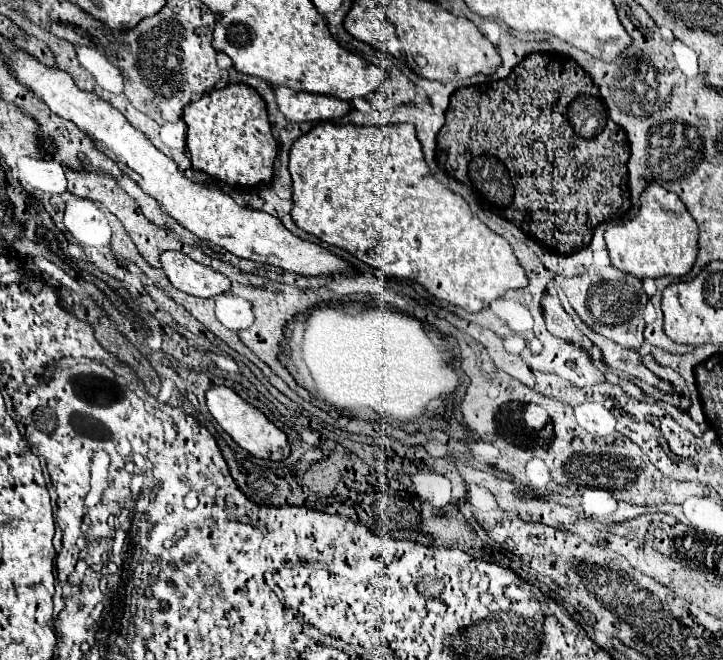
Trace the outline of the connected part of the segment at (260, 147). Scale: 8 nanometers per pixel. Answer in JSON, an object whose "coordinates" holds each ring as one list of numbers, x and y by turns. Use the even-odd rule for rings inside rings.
{"coordinates":[[229,84,213,90,201,100,189,104,183,112,187,124,187,148,191,152,193,170,201,170,233,188,253,188,269,184,277,142,271,136,263,98,247,84]]}

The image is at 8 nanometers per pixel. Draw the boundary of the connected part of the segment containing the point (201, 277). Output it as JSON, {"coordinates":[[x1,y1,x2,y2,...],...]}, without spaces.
{"coordinates":[[163,252,161,266,169,282,177,290,199,298,215,298,227,292,231,286,231,282,223,274,205,268,203,264,191,260,183,252]]}

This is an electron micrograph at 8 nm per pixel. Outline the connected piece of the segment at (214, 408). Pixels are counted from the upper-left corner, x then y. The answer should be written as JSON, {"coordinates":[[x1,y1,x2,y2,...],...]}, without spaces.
{"coordinates":[[215,386,215,388,207,390,207,408,209,408,209,414,217,420,217,424,251,456,263,458,263,460,273,460,273,462,285,460,289,456,287,436,277,426,273,426,261,410,257,410,251,404,247,404,245,400,241,400,231,388]]}

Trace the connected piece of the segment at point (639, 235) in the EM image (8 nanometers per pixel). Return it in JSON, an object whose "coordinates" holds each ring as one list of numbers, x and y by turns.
{"coordinates":[[647,186,645,194,641,196,639,214,633,220,629,220,627,224,607,228,605,230,605,242,607,242,607,250,609,250,609,256,611,256,611,264,617,270,633,274,639,280,661,278,661,276,675,276,677,278,677,276,685,276,687,272,691,272,691,268,697,260,699,230,697,230,697,224,695,224,693,216,687,212,685,204,679,202,677,194,673,194,669,190,661,190,661,186]]}

